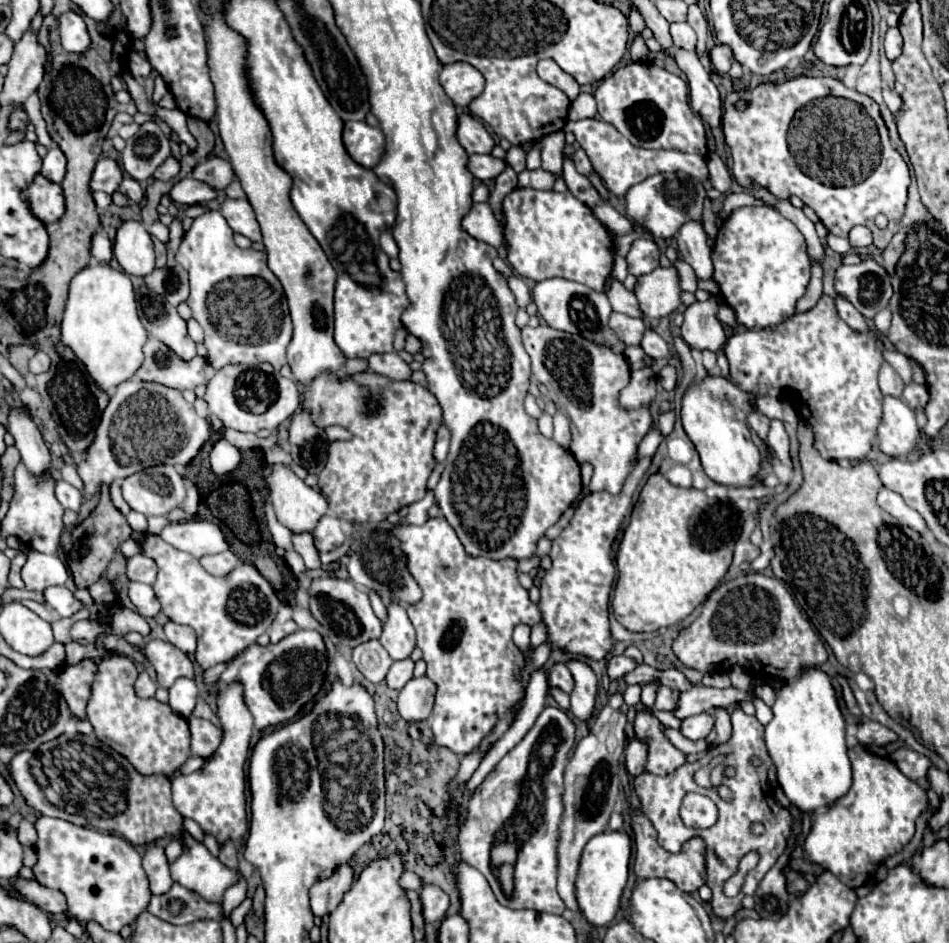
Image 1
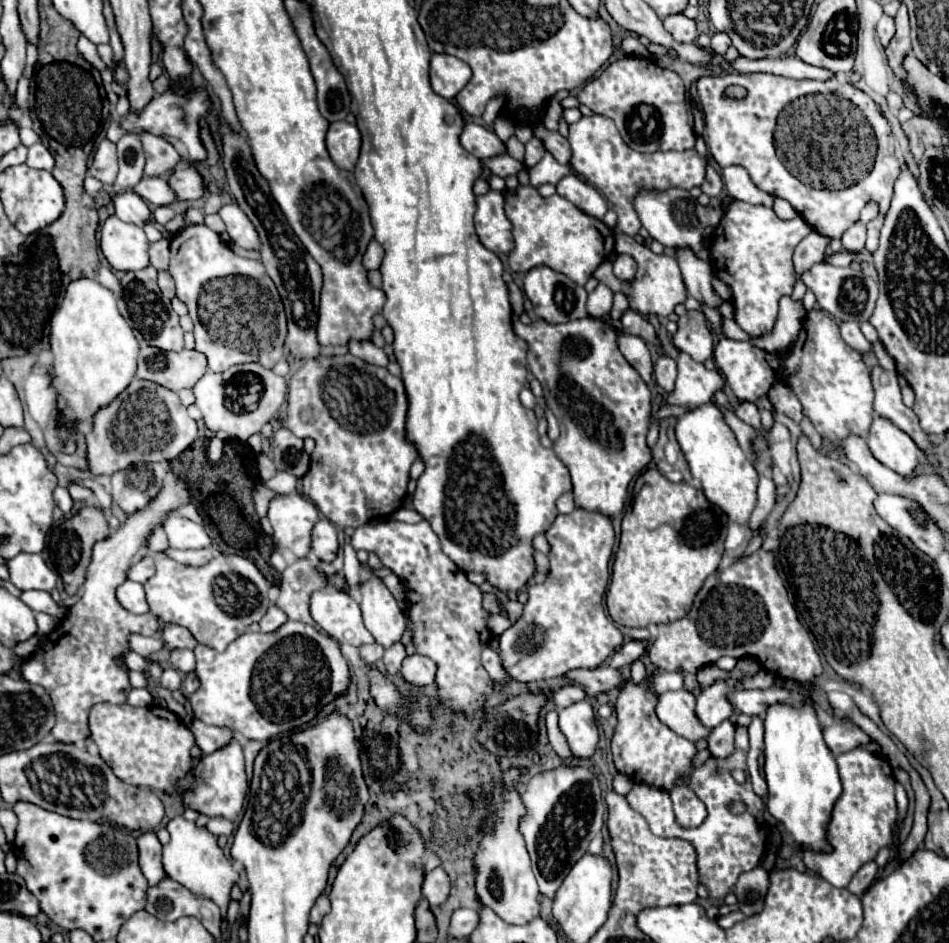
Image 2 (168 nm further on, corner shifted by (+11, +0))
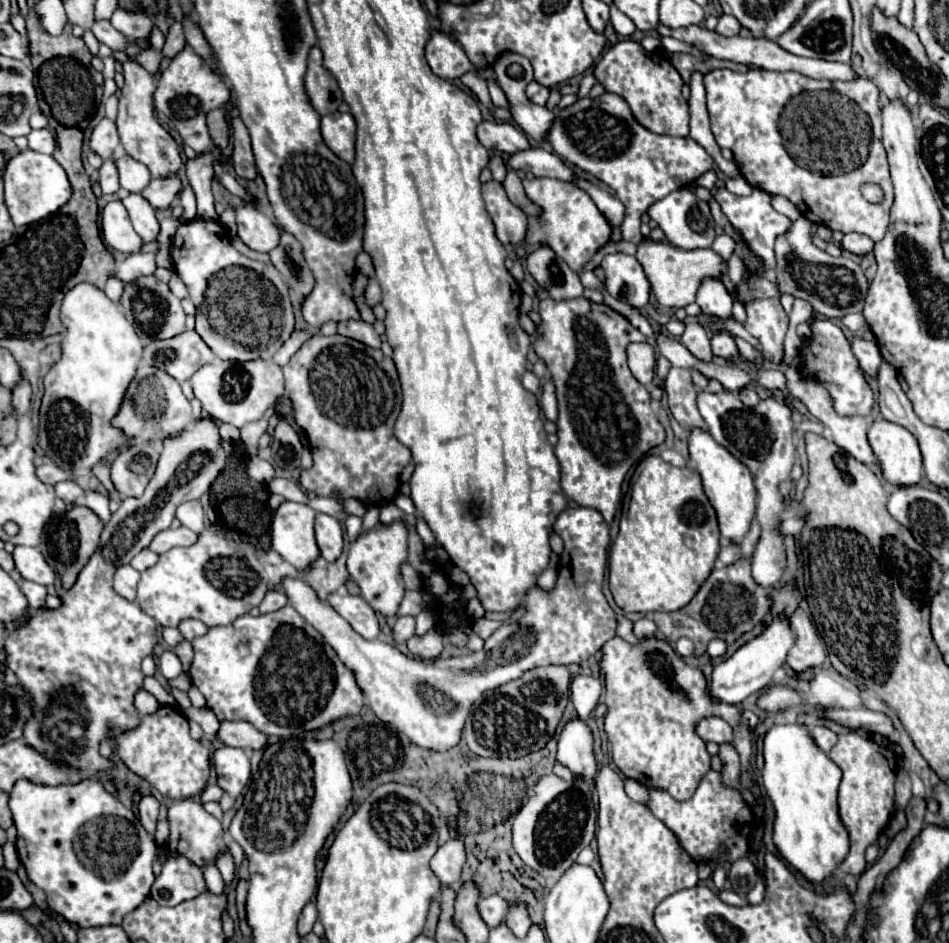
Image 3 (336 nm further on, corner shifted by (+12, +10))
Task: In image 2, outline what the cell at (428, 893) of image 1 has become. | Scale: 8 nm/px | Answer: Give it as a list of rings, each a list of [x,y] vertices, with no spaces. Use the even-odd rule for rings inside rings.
[[[438,866],[426,874],[422,894],[430,902],[430,906],[442,904],[448,898],[448,892],[450,892],[450,880],[448,880],[448,874],[442,866]]]

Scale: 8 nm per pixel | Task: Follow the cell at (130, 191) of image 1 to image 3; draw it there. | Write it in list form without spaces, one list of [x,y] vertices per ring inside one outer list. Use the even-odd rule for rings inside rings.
[[[127,194],[121,202],[127,208],[133,228],[143,238],[143,242],[147,244],[147,242],[155,240],[159,234],[159,222],[157,222],[153,206],[141,194]]]

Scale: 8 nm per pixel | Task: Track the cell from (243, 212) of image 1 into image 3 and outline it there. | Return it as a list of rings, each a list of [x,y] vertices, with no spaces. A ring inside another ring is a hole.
[[[243,204],[235,208],[239,238],[257,252],[269,252],[279,244],[279,230],[273,218],[255,208],[253,204]]]

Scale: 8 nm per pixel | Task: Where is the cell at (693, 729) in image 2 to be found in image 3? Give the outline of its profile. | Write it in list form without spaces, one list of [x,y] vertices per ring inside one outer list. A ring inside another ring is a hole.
[[[717,716],[711,718],[701,718],[701,722],[697,724],[697,734],[705,740],[705,742],[733,742],[733,728]]]

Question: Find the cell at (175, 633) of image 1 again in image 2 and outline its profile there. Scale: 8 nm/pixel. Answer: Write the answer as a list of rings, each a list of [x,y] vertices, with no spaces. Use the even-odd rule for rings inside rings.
[[[168,624],[168,626],[164,628],[162,638],[166,640],[166,646],[168,646],[170,650],[174,650],[174,648],[194,650],[194,646],[198,644],[196,638],[192,636],[192,632],[188,632],[188,630],[182,628],[182,626],[174,626],[174,624]]]

